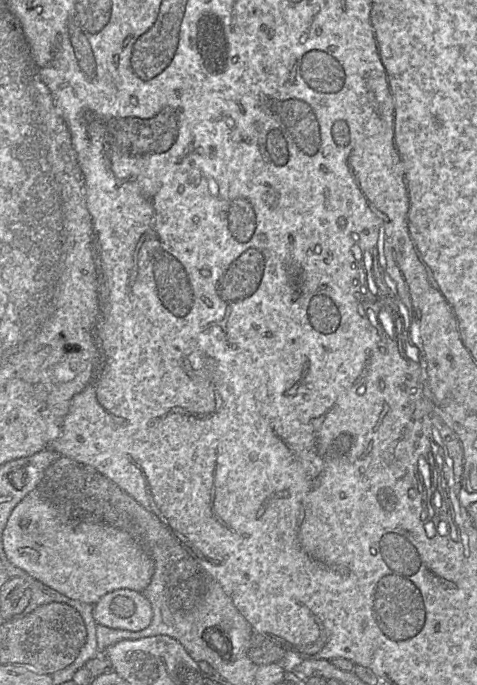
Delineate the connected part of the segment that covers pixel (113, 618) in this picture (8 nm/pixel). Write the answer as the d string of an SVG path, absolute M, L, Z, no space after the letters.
M130 589L109 592L93 605L96 623L115 629L145 629L151 623L152 616L148 599L141 592Z

